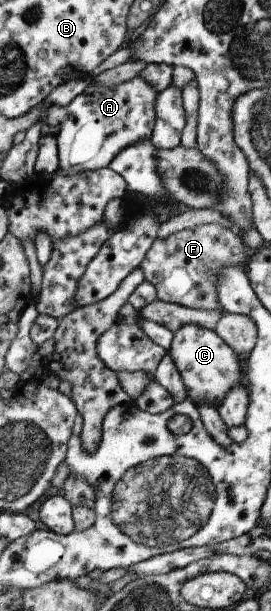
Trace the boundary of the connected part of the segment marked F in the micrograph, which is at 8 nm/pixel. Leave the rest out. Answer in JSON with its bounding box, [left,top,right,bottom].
[140,224,249,310]

